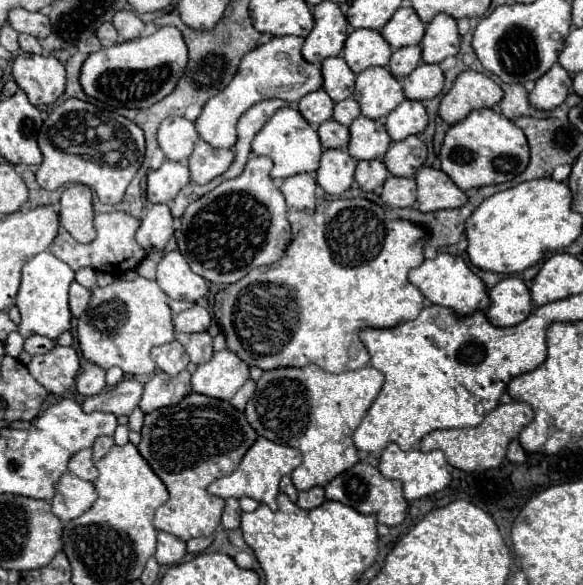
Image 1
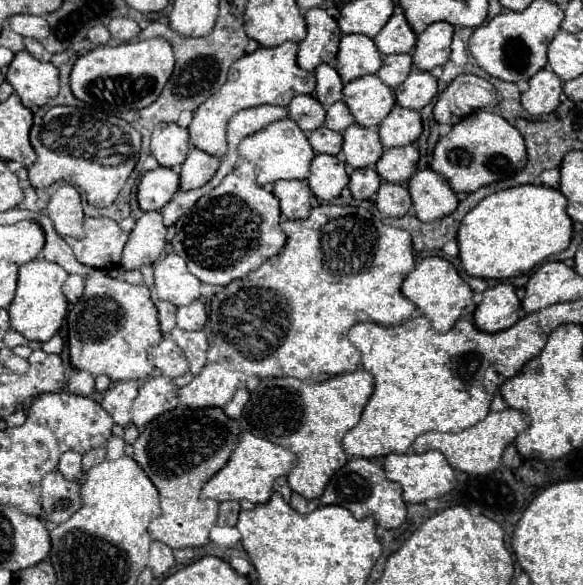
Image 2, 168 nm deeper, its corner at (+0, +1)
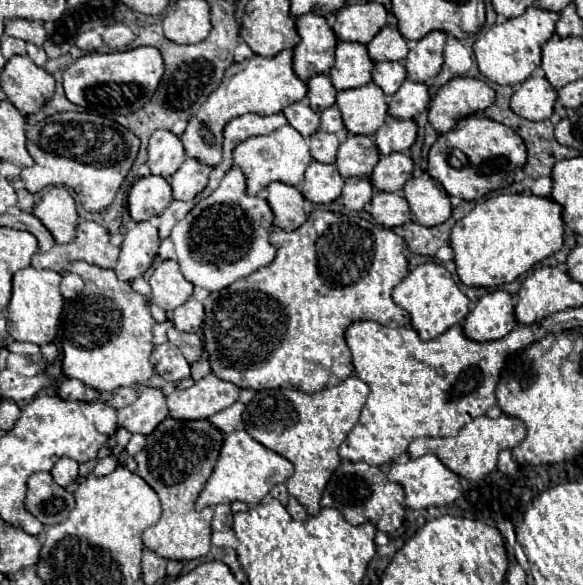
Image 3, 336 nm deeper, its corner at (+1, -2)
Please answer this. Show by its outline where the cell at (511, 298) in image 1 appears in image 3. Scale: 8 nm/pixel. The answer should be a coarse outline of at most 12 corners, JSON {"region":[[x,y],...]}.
{"region":[[483,295],[465,319],[473,341],[505,337],[517,321],[511,295]]}

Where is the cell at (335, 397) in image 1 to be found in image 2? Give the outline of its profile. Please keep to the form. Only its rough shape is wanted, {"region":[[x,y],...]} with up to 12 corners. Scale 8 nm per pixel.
{"region":[[374,376],[262,378],[240,426],[298,454],[288,484],[318,498],[348,462]]}

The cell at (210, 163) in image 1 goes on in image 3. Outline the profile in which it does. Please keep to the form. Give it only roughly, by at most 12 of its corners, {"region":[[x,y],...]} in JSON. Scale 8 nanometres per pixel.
{"region":[[187,157],[169,179],[173,197],[195,199],[205,189],[209,165]]}

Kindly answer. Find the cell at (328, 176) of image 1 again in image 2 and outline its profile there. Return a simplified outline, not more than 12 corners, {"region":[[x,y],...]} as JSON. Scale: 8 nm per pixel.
{"region":[[316,154],[310,188],[332,200],[350,176],[340,156]]}

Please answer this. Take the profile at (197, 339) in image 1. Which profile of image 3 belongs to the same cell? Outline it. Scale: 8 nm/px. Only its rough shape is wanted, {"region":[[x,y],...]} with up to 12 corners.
{"region":[[169,329],[167,337],[189,365],[203,355],[201,337]]}

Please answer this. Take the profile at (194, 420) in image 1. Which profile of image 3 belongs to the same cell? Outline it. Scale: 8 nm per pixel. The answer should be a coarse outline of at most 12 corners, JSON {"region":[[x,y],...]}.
{"region":[[167,417],[133,455],[163,507],[141,535],[173,561],[209,553],[195,501],[225,435]]}

